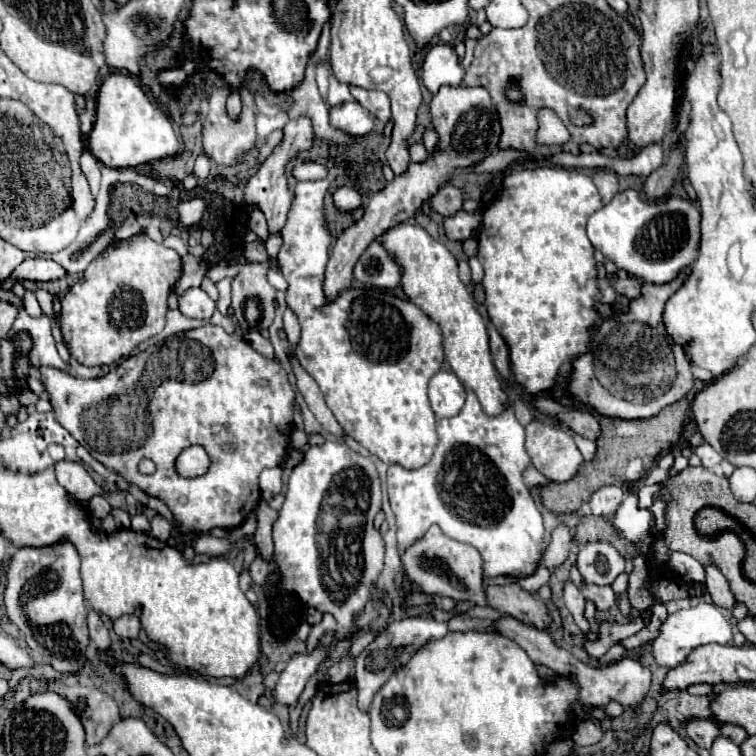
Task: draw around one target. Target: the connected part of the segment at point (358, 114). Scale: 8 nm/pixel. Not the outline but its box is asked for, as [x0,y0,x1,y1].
[330,101,378,137]

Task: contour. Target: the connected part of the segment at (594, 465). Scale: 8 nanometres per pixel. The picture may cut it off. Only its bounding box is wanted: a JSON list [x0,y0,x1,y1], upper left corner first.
[538,391,696,513]

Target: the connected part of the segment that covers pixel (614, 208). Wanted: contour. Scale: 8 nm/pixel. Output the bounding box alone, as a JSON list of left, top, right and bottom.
[586,189,700,283]

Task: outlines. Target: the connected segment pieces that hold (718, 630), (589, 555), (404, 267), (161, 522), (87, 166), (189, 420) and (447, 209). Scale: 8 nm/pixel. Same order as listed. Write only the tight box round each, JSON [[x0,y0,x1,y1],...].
[[652,603,734,667],[576,541,626,585],[378,221,508,415],[150,515,172,541],[80,151,101,197],[40,325,296,533],[432,185,462,217]]

